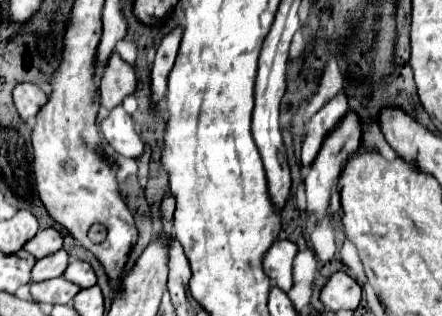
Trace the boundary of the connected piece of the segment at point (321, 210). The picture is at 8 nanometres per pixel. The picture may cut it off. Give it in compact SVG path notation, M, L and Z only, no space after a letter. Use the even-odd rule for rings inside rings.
M348 113L344 117L344 121L332 131L332 135L326 137L316 161L312 163L310 171L306 173L306 179L304 179L304 187L306 187L306 211L310 215L316 217L316 221L322 221L324 215L326 215L326 209L328 209L328 203L330 203L330 193L332 193L332 187L336 185L338 177L340 177L340 171L344 169L344 163L348 161L348 157L360 147L360 139L362 139L362 131L360 131L360 121L354 113Z

